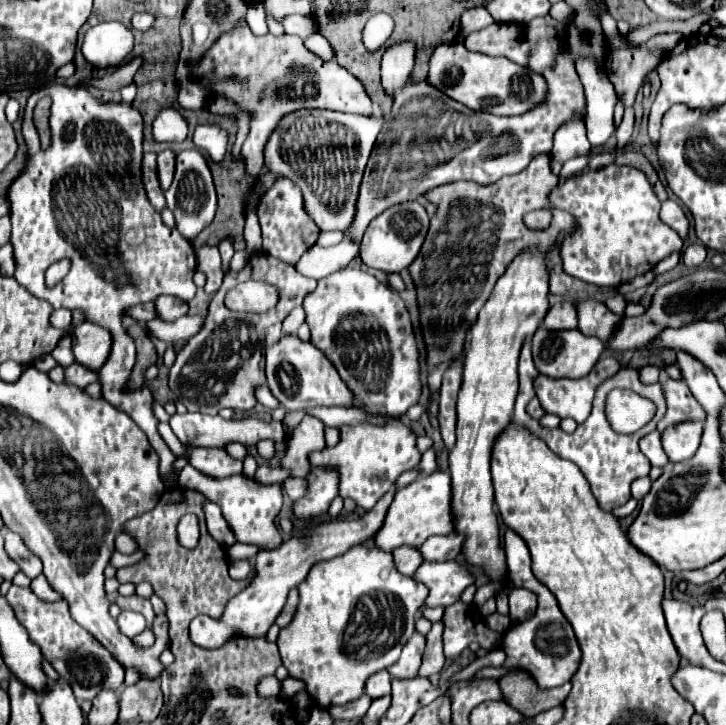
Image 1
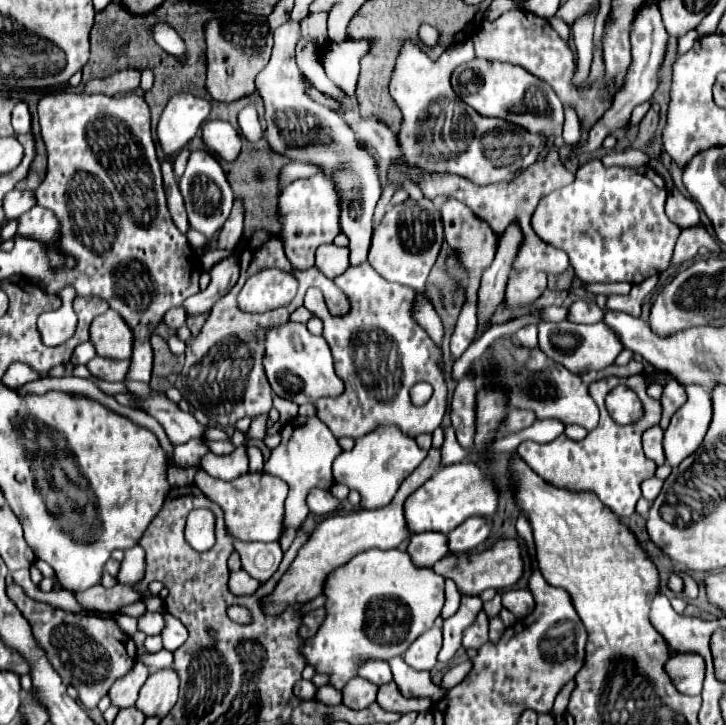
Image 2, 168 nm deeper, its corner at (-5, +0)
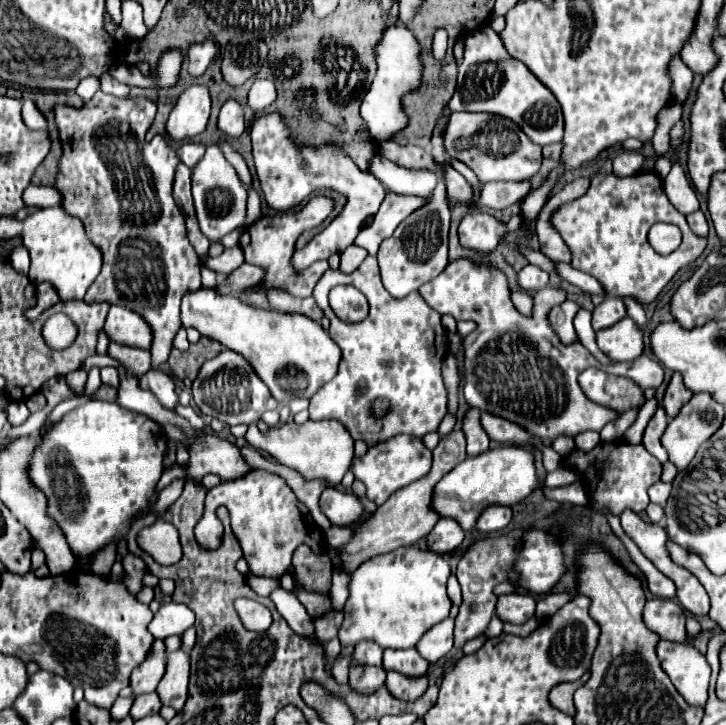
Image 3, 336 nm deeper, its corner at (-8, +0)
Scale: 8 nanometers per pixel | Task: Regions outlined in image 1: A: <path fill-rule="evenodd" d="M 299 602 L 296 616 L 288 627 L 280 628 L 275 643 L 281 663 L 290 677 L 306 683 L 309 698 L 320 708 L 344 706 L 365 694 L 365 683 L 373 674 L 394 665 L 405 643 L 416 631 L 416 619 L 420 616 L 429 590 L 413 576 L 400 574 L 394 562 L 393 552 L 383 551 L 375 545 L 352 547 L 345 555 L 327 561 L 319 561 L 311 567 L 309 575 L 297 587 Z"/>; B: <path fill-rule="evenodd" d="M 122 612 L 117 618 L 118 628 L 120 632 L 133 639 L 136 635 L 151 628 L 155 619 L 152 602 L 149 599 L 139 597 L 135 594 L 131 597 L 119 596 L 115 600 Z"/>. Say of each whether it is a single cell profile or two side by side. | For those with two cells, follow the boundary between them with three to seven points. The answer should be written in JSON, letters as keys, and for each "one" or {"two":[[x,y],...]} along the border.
{"A":"one","B":{"two":[[122,610],[138,612],[145,619],[148,627]]}}

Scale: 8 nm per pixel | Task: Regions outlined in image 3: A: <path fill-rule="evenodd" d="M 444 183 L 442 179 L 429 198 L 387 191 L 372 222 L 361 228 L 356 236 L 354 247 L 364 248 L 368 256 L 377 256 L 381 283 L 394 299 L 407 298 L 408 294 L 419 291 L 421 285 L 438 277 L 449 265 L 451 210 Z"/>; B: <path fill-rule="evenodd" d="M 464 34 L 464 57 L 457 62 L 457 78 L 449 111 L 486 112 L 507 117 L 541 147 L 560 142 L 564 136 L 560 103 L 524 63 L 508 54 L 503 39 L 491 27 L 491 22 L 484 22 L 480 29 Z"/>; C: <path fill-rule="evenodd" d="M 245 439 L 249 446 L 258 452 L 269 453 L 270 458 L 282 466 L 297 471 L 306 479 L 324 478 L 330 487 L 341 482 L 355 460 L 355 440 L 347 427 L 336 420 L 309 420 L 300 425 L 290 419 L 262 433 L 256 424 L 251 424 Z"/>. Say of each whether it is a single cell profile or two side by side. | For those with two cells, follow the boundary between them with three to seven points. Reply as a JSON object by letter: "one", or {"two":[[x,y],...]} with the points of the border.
{"A":{"two":[[429,198],[426,205],[414,210],[379,245],[376,252],[377,255]]},"B":"one","C":"one"}

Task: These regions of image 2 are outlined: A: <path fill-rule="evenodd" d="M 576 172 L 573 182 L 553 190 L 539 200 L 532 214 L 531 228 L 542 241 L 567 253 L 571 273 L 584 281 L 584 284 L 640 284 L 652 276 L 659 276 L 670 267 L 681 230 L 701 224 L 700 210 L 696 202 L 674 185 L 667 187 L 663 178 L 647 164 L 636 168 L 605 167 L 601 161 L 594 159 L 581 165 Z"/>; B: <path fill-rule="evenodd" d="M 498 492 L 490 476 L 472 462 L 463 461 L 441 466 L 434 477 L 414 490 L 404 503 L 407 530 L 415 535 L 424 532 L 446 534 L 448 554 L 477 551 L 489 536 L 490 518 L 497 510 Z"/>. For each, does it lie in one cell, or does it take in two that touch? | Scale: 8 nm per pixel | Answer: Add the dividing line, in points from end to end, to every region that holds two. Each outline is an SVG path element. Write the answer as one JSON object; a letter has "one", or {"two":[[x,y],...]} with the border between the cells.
{"A":{"two":[[669,187],[664,212],[682,229]]},"B":{"two":[[489,518],[478,515],[470,516],[445,533]]}}

